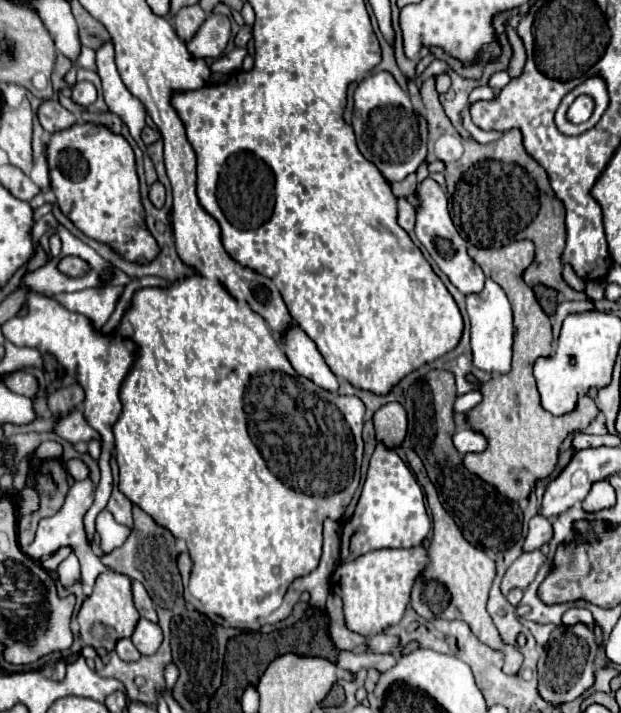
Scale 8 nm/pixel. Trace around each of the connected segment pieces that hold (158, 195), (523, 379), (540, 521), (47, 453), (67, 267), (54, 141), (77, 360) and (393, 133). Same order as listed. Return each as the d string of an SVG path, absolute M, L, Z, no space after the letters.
M154 182L150 186L150 200L156 208L162 208L164 202L166 202L166 188L160 184L160 182Z
M518 240L502 248L470 246L468 252L484 274L496 280L496 284L500 284L508 294L514 310L514 360L508 374L498 374L488 382L478 384L482 402L466 412L466 420L474 432L482 432L488 440L488 448L480 454L464 456L464 466L482 480L496 484L496 488L500 488L500 492L510 500L520 500L532 492L536 478L552 474L562 440L574 430L584 430L598 414L598 406L594 412L594 400L590 396L580 396L570 414L554 416L540 404L532 366L538 358L552 354L552 324L548 314L540 308L534 290L522 280L522 272L534 260L534 244L530 240Z
M536 514L530 520L528 534L526 534L526 540L524 540L522 548L524 548L524 552L532 552L532 550L540 548L542 544L546 544L550 538L552 538L552 524L550 524L550 520Z
M46 440L42 442L35 450L35 456L39 460L46 460L48 458L60 458L62 456L62 446L53 440Z
M72 256L60 260L58 268L60 268L64 274L68 274L68 276L82 276L82 274L88 272L88 264L86 264L84 260L80 260L80 258L72 258Z
M74 124L50 136L46 162L58 206L86 236L110 244L132 262L154 260L160 248L144 226L134 150L122 134L102 124Z
M30 292L28 294L28 314L24 318L10 318L6 324L2 324L2 334L6 340L10 340L16 346L30 346L40 352L52 354L70 376L78 380L78 384L86 392L84 400L84 416L88 424L100 432L102 436L102 458L100 458L100 484L96 488L96 498L92 508L84 516L84 528L88 536L88 544L94 542L94 518L100 510L106 508L110 492L112 492L112 472L110 472L110 454L114 452L114 436L112 436L112 424L118 420L122 412L120 404L120 384L124 376L128 374L136 348L130 340L118 340L114 334L102 334L92 328L86 316L66 310L58 300L52 296Z
M376 72L360 82L354 94L352 128L356 132L360 152L376 164L388 182L404 180L408 174L414 174L426 158L428 124L426 120L418 120L410 96L398 86L390 72Z

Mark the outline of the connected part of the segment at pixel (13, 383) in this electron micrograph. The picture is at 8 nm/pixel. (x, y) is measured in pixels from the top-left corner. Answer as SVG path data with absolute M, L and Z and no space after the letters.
M28 372L10 374L6 378L6 384L8 384L8 388L12 388L12 392L28 396L28 398L34 398L38 394L38 380Z

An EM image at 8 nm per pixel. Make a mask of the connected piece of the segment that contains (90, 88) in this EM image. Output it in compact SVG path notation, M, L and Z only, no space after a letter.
M78 82L72 88L72 100L80 106L90 106L96 100L96 88L92 82Z

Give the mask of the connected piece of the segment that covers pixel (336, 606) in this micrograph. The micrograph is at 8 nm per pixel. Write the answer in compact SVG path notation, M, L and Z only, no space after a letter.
M330 594L328 600L326 600L326 610L328 610L328 616L330 616L330 634L332 634L332 640L334 640L336 648L354 650L356 646L366 642L366 638L362 634L356 634L356 632L346 628L340 596Z

